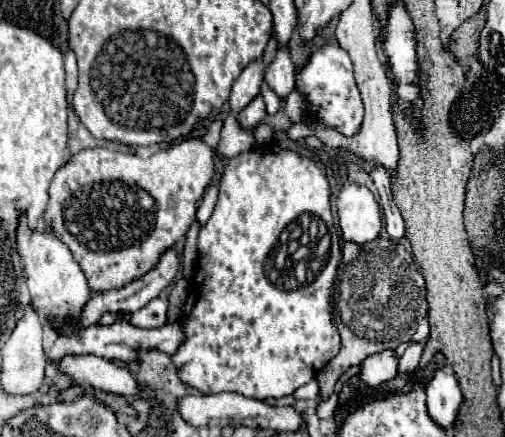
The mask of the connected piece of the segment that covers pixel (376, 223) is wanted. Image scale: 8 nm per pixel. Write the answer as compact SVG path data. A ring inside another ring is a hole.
M350 183L336 197L342 237L352 243L368 243L380 235L382 213L376 197L366 185Z

